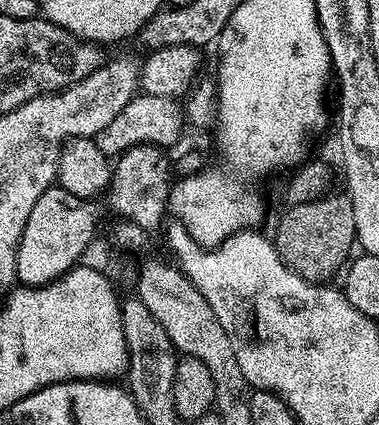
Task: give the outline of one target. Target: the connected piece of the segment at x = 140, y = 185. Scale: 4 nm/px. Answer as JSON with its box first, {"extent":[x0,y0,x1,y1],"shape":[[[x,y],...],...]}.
{"extent":[106,144,172,234],"shape":[[[136,144],[127,152],[123,153],[115,161],[111,182],[106,189],[109,208],[118,216],[121,221],[136,224],[143,229],[145,233],[152,234],[152,231],[159,228],[163,216],[166,216],[168,198],[171,192],[172,178],[169,174],[164,174],[164,156],[159,147],[155,144]]]}

